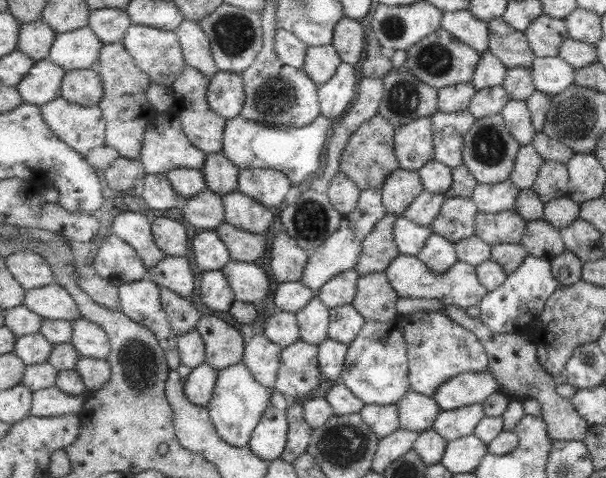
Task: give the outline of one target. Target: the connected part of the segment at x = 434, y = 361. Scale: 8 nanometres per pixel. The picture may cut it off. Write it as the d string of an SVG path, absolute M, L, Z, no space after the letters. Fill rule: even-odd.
M419 310L405 317L402 330L408 343L409 379L412 390L433 397L448 379L465 372L489 369L490 356L484 343L469 328L453 321L443 311Z

